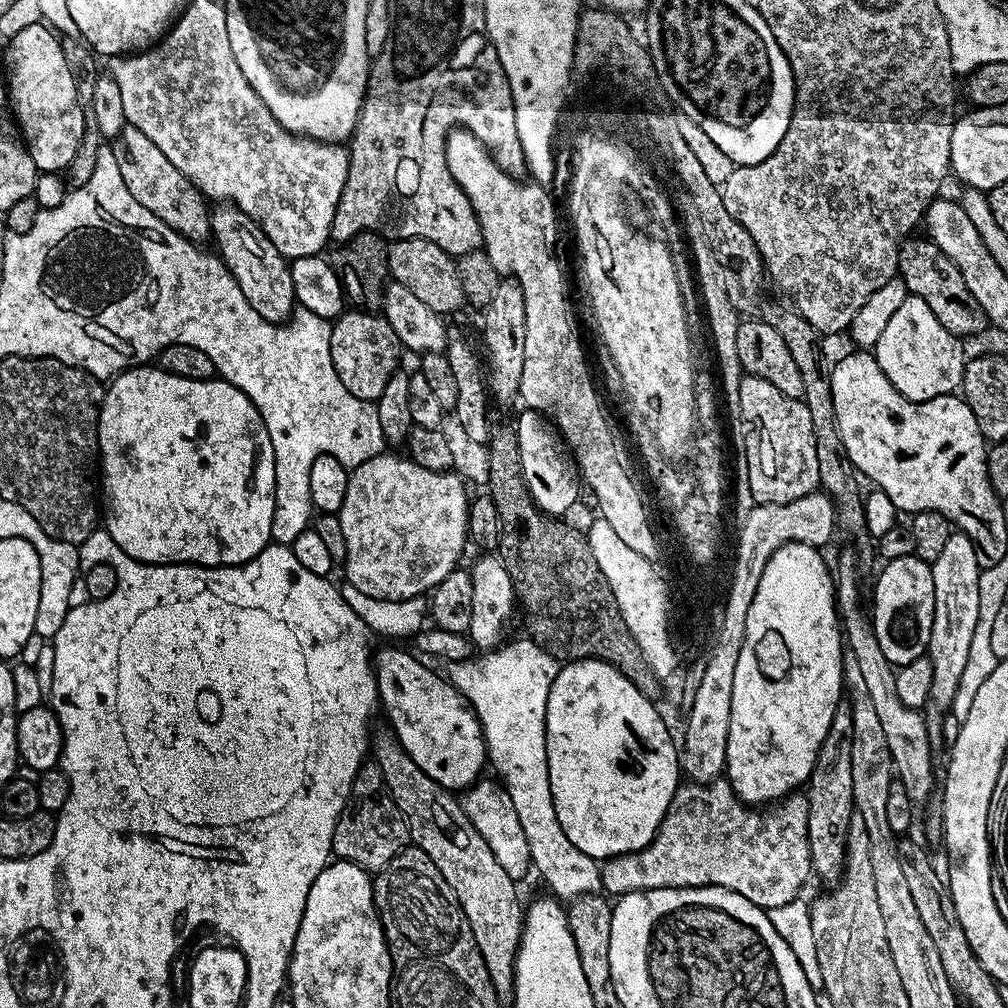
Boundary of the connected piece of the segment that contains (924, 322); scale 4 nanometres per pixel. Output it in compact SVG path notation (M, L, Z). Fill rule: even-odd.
M905 296L902 306L890 317L874 355L889 382L913 402L953 395L963 385L966 355L957 336L946 330L933 310L920 297Z

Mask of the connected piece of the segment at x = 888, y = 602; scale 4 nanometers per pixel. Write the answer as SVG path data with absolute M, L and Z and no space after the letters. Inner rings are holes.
M914 554L906 558L894 558L883 565L876 589L872 592L870 615L872 625L882 646L882 654L893 666L909 664L914 658L925 655L930 642L930 630L934 622L934 578L932 566Z

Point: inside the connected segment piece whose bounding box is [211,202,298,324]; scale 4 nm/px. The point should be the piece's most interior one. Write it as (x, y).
(264, 275)

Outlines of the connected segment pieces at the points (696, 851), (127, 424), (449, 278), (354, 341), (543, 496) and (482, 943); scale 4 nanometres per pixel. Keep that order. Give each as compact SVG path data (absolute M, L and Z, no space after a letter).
M717 778L709 784L681 783L662 818L656 837L642 850L611 856L600 864L600 887L612 898L655 888L729 888L767 910L786 906L786 902L797 899L808 876L812 875L807 795L797 790L761 810L745 804L727 778Z
M137 366L120 373L107 385L104 401L100 404L99 463L102 465L102 492L108 495L106 531L110 538L114 538L117 548L143 564L199 564L201 568L234 568L253 560L272 540L270 522L274 518L276 505L274 446L270 446L270 434L254 402L250 402L242 390L223 378L191 380L170 374L159 366Z
M426 238L392 240L388 245L388 275L393 281L406 286L423 305L430 306L434 312L446 314L465 307L464 291L462 282L458 282L454 257L446 254L442 246L426 242Z
M345 310L336 317L330 334L330 358L342 386L363 400L376 401L386 382L401 367L402 347L390 322L383 315L363 310Z
M524 410L514 423L518 438L518 450L522 458L524 481L541 512L557 518L563 514L571 503L579 501L582 494L582 480L578 475L575 459L559 428L543 412Z
M385 730L377 736L375 733L370 740L370 752L376 755L373 756L374 763L382 770L388 792L408 822L411 843L421 848L426 858L438 866L438 874L442 874L450 890L454 890L466 914L466 922L470 922L474 942L486 962L497 998L501 1005L511 1005L516 951L524 934L526 915L522 904L520 908L520 896L516 893L517 881L502 870L502 862L498 862L498 858L494 858L494 850L486 846L486 838L474 830L459 799L449 789L434 782L434 778L430 778L430 774L426 774L414 758L410 758L408 751L396 739L395 732Z

